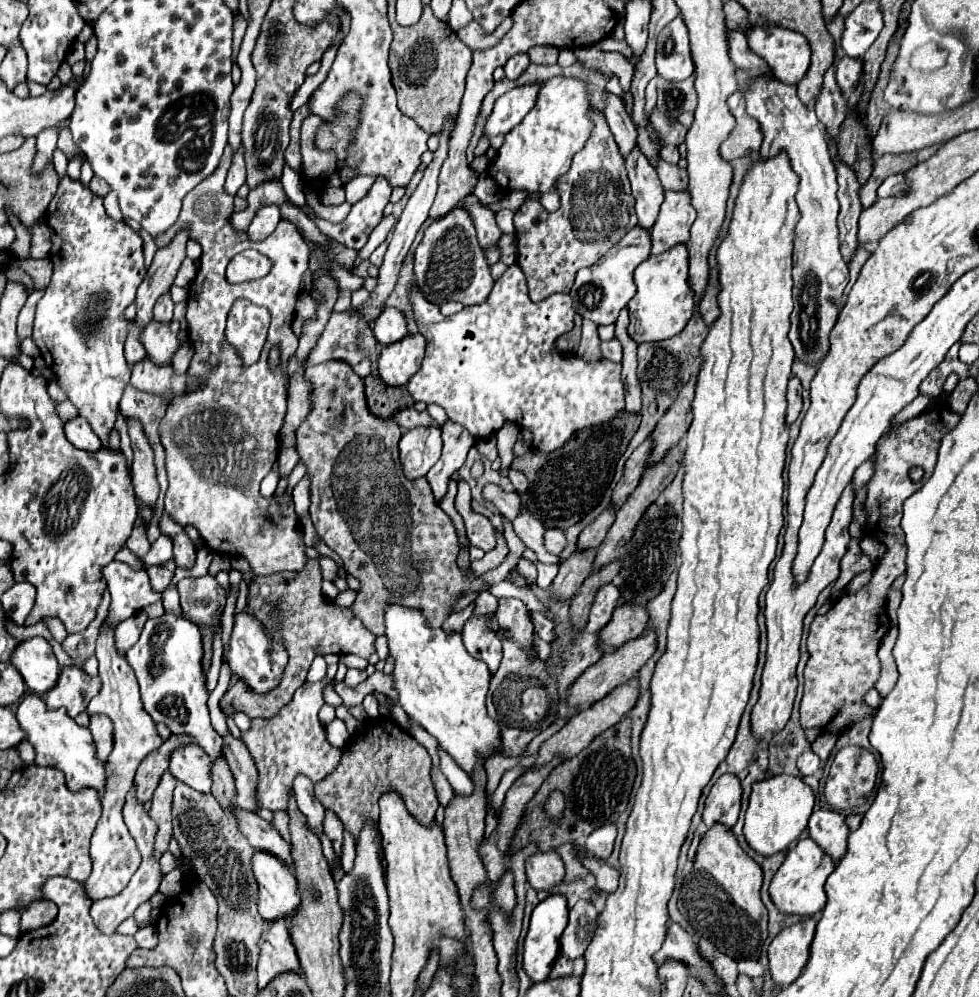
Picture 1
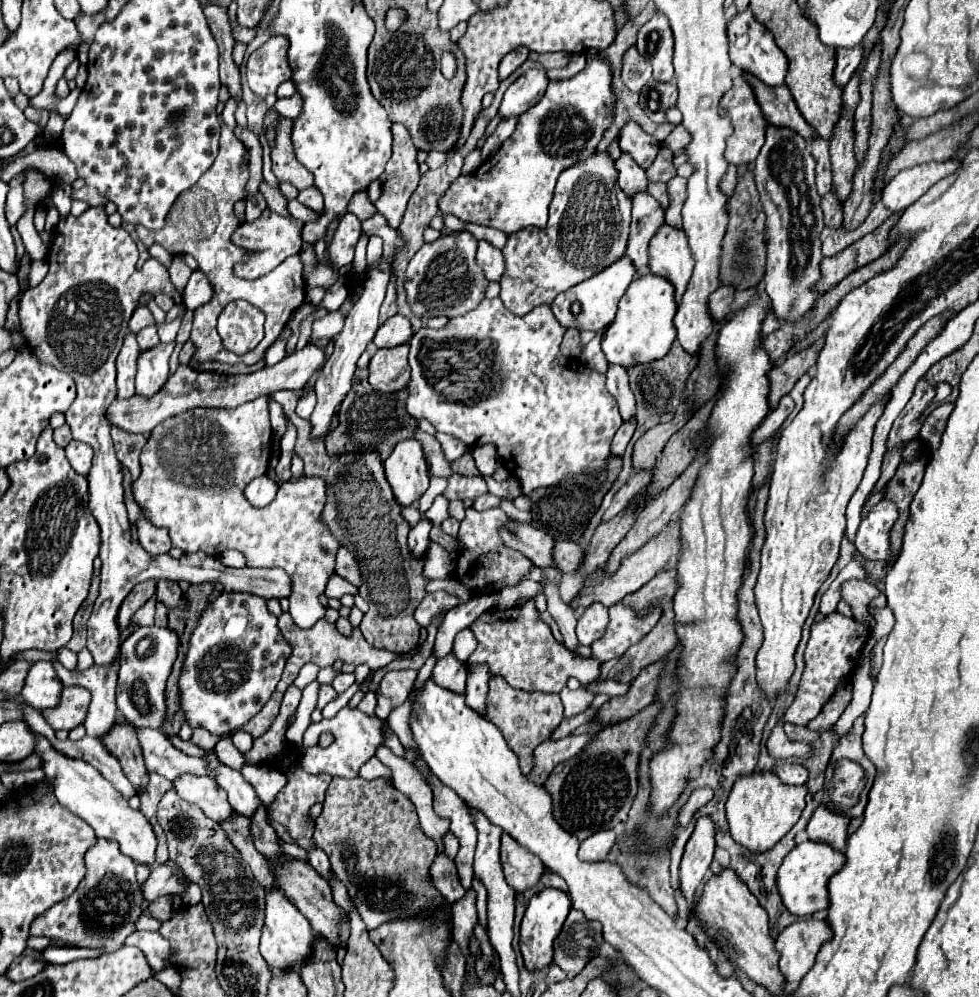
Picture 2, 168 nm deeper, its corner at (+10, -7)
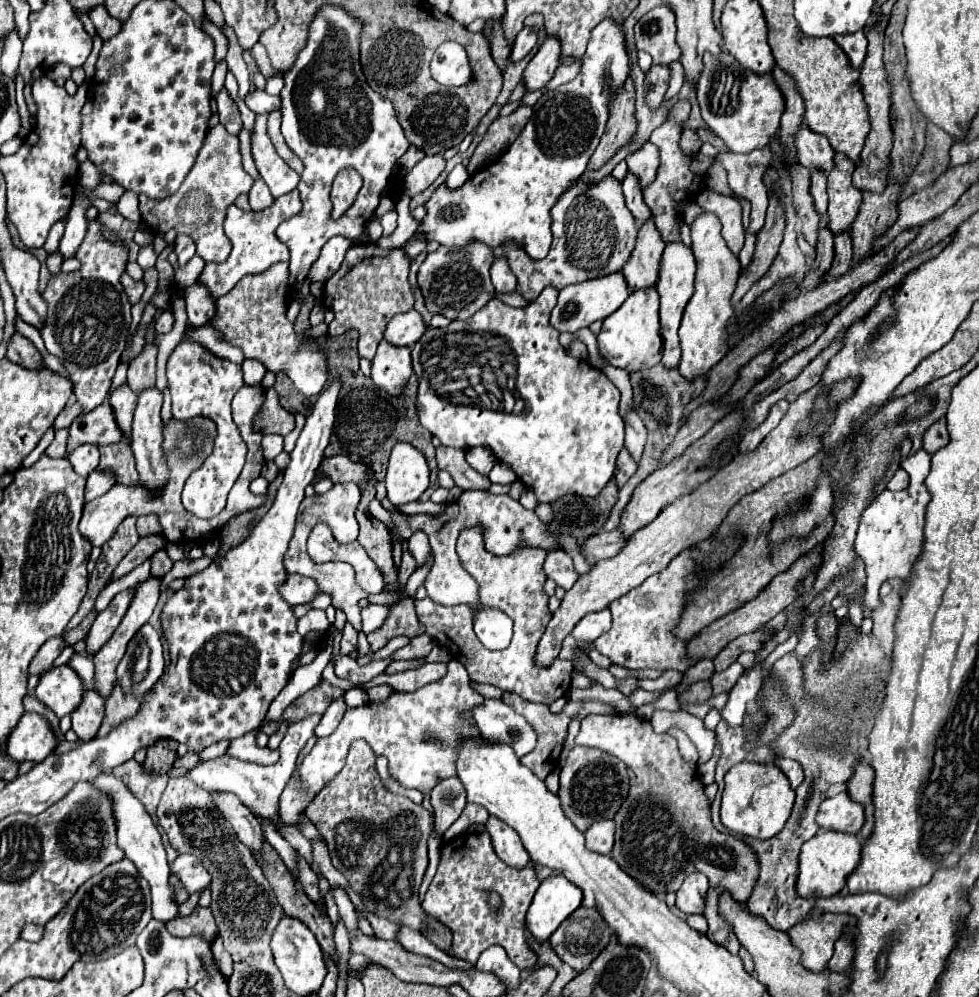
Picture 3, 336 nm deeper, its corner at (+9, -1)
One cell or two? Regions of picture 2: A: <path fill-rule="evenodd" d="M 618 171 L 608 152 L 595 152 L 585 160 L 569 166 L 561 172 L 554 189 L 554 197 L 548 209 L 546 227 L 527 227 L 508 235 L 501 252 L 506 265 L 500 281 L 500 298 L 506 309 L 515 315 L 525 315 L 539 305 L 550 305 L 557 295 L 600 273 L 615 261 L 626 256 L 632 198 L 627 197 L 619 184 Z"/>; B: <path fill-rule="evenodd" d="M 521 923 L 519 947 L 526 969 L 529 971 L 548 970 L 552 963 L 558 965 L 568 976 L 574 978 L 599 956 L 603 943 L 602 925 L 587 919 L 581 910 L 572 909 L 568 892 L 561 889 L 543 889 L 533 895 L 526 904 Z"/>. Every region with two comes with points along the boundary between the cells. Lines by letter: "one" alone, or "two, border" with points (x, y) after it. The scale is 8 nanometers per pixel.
A: one
B: two, border (571, 907), (554, 940), (552, 962)

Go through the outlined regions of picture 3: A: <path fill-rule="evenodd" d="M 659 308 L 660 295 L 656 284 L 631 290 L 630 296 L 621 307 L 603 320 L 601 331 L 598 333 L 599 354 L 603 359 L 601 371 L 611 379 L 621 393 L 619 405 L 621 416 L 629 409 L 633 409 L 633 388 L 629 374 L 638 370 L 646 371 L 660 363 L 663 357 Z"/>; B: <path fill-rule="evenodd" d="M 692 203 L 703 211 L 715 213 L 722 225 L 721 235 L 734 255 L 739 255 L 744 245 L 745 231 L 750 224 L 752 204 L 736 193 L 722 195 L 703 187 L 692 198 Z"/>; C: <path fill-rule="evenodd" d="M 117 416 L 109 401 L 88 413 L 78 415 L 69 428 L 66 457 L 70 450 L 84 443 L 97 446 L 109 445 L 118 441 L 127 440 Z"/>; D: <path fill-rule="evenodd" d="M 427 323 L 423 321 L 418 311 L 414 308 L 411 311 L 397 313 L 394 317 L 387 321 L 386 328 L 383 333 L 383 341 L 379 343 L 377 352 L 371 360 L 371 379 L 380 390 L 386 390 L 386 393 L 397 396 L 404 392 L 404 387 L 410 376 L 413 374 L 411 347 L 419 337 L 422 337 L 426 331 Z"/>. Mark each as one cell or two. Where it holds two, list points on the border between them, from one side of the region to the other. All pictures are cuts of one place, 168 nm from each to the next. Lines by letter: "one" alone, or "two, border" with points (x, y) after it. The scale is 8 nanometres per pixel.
A: two, border (603, 360), (605, 359), (611, 365), (622, 368), (629, 373)
B: two, border (732, 194), (741, 207), (741, 224), (745, 230)
C: one
D: two, border (383, 340), (399, 346), (407, 345), (410, 347)

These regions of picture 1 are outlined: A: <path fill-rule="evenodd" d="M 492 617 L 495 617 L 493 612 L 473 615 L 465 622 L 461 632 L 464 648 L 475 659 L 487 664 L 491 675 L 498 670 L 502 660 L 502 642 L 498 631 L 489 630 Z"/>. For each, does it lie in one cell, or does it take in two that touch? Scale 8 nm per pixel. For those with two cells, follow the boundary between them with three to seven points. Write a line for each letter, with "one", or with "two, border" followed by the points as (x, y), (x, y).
A: one

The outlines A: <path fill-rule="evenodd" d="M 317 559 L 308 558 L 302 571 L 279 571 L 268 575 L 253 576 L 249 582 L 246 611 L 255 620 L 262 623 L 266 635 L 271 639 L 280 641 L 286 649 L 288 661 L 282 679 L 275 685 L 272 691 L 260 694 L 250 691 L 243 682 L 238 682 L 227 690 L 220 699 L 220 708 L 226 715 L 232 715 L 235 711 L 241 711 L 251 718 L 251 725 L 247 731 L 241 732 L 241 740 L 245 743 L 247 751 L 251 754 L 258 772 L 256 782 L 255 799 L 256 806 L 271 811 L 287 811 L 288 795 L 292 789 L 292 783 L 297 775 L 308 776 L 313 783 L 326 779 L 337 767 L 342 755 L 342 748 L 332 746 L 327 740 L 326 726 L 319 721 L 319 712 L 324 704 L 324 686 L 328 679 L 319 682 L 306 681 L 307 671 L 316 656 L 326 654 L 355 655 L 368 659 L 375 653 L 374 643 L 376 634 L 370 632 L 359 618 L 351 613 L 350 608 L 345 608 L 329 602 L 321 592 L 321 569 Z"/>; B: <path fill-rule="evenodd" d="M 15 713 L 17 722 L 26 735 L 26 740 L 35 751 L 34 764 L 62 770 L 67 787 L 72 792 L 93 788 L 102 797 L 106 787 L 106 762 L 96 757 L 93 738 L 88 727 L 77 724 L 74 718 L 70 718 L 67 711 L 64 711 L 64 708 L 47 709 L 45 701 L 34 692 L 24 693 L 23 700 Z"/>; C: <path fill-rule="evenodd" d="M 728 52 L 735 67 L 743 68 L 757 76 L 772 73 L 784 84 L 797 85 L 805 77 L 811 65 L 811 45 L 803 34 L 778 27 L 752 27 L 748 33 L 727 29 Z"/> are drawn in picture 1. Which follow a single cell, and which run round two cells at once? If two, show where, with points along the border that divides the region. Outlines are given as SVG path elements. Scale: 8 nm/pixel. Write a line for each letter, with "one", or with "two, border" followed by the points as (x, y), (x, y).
A: two, border (305, 680), (292, 694), (292, 698), (269, 718), (252, 719)
B: one
C: two, border (747, 34), (745, 37), (748, 46), (765, 62), (770, 72)

